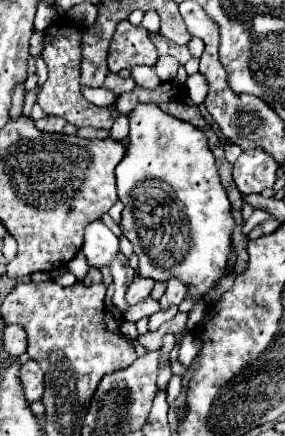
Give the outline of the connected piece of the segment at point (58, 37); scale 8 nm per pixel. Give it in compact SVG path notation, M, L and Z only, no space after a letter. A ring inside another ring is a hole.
M61 16L59 20L55 20L47 30L45 30L45 40L43 40L43 54L41 58L47 64L47 82L43 84L39 96L37 96L37 104L43 108L45 114L49 116L61 116L65 118L69 124L75 126L95 126L95 128L105 128L111 130L113 126L113 118L111 118L111 110L107 108L99 108L91 102L85 100L85 96L81 94L81 84L79 84L79 68L81 68L81 38L83 38L85 28L79 24L73 24L67 16Z

